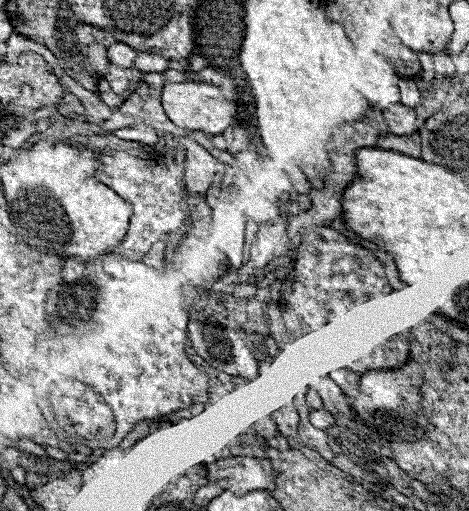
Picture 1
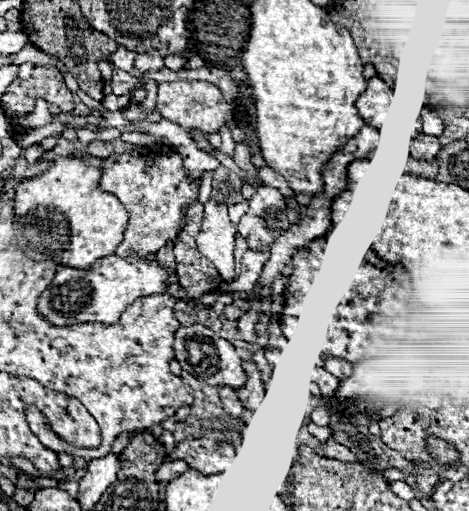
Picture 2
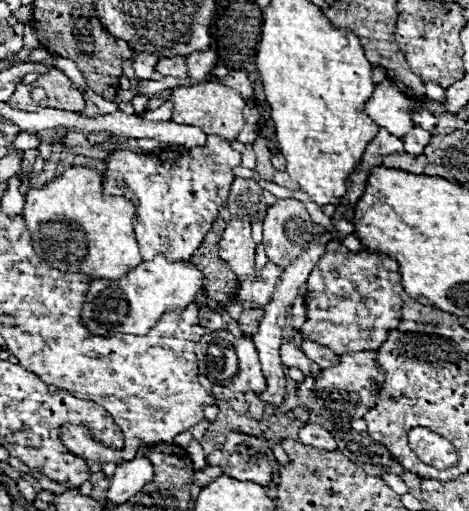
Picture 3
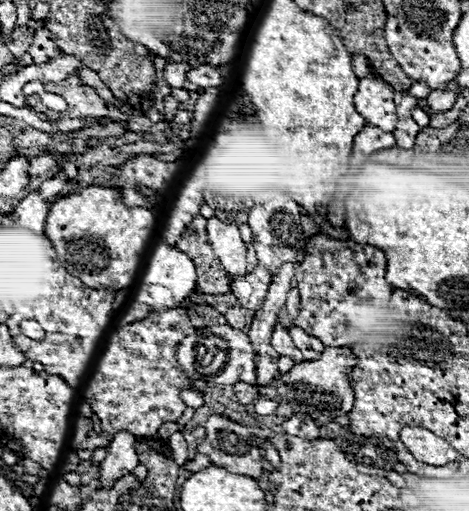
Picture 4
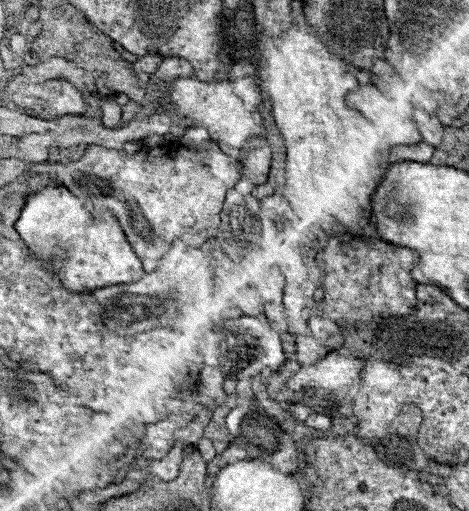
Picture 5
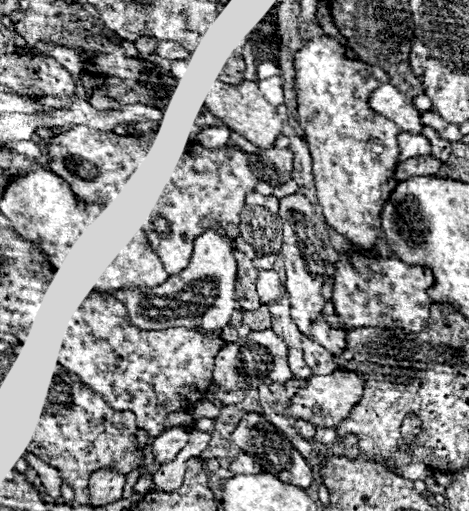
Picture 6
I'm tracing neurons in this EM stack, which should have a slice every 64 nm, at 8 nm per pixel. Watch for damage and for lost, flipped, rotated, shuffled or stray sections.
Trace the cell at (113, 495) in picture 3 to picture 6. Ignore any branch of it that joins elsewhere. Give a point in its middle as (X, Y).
(166, 447)

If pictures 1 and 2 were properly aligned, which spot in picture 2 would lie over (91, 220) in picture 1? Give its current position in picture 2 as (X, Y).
(92, 227)

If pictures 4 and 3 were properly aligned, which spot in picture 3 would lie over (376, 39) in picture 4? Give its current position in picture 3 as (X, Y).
(390, 45)

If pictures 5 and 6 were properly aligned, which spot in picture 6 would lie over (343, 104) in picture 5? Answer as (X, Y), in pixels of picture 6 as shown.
(367, 105)

